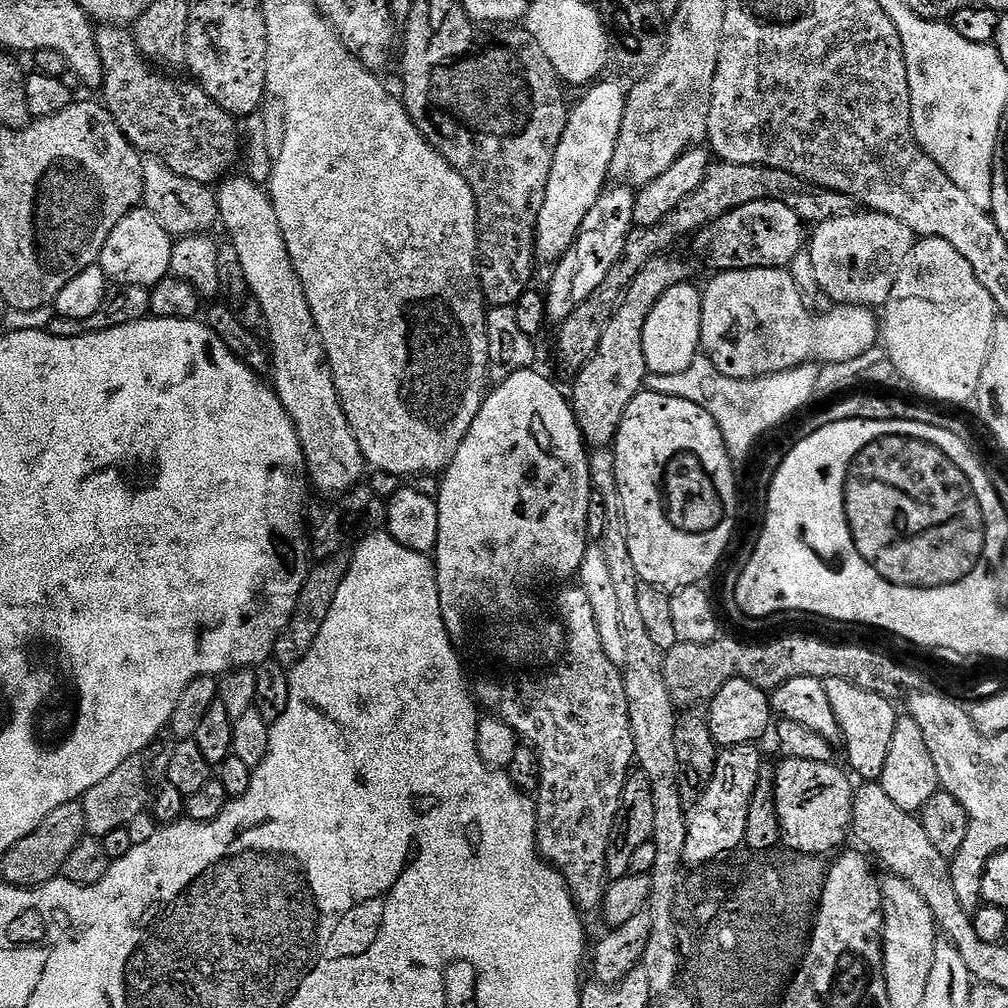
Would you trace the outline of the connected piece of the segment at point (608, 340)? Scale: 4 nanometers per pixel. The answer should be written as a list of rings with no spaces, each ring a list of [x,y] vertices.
[[[662,255],[652,259],[634,278],[620,299],[614,314],[608,319],[598,350],[588,363],[575,373],[576,385],[570,391],[570,403],[585,445],[593,449],[607,448],[615,441],[626,406],[645,387],[644,379],[650,373],[646,366],[645,354],[642,352],[642,330],[650,310],[668,289],[691,279],[691,268],[675,256]]]

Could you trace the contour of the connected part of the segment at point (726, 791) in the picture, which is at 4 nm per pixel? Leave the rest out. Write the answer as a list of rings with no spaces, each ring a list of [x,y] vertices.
[[[740,744],[736,748],[723,749],[716,757],[716,769],[712,775],[712,781],[704,785],[699,793],[700,801],[696,804],[696,809],[691,809],[688,816],[688,829],[691,835],[688,838],[688,859],[695,863],[701,860],[716,860],[718,852],[726,850],[734,850],[744,844],[744,831],[746,830],[746,814],[750,814],[750,798],[754,794],[754,790],[758,786],[758,778],[760,777],[760,769],[762,761],[760,761],[759,747],[750,744]]]

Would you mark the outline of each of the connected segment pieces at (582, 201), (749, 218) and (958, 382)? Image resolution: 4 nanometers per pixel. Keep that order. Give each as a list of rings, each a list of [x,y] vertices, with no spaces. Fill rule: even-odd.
[[[603,80],[593,83],[588,90],[592,92],[571,105],[566,130],[556,147],[545,202],[536,226],[535,255],[541,261],[555,262],[566,255],[580,233],[582,222],[586,222],[586,214],[590,214],[590,206],[598,202],[600,193],[609,183],[608,171],[628,97],[625,85],[620,85],[616,80]],[[604,120],[608,124],[604,124]]]
[[[759,200],[746,206],[738,206],[718,218],[713,224],[695,233],[696,248],[702,255],[708,256],[717,273],[741,272],[755,268],[787,269],[798,254],[805,251],[805,221],[777,200]]]
[[[942,238],[917,239],[898,270],[890,298],[882,306],[882,347],[887,353],[887,363],[893,364],[897,374],[913,384],[925,401],[937,400],[940,404],[975,401],[982,368],[993,351],[996,320],[994,298],[978,282],[974,270],[970,270],[970,262]]]

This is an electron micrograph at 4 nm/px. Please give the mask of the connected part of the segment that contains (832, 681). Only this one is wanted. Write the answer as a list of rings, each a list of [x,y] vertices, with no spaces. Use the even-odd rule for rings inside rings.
[[[830,678],[824,681],[826,698],[830,700],[830,710],[834,712],[835,727],[840,728],[840,736],[844,739],[844,752],[848,755],[847,767],[857,772],[864,782],[879,781],[882,770],[886,766],[886,754],[890,754],[890,746],[894,738],[894,726],[898,719],[897,705],[891,700],[882,698],[870,690],[862,690],[842,678]]]

